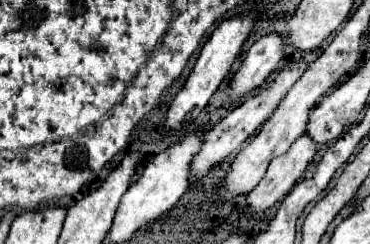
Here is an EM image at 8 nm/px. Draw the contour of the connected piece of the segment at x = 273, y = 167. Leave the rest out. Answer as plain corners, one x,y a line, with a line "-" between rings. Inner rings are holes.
303,133
285,155
275,157
269,163
265,177
249,193
249,207
253,211
263,211
273,203
281,201
293,189
293,185
305,175
307,167
317,157
317,151
319,145
307,133

